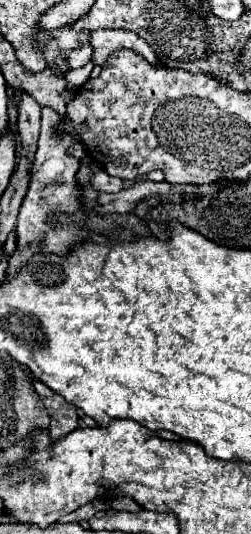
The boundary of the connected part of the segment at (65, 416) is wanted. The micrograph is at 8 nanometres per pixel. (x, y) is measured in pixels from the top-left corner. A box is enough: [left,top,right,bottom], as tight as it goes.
[34,380,78,440]

